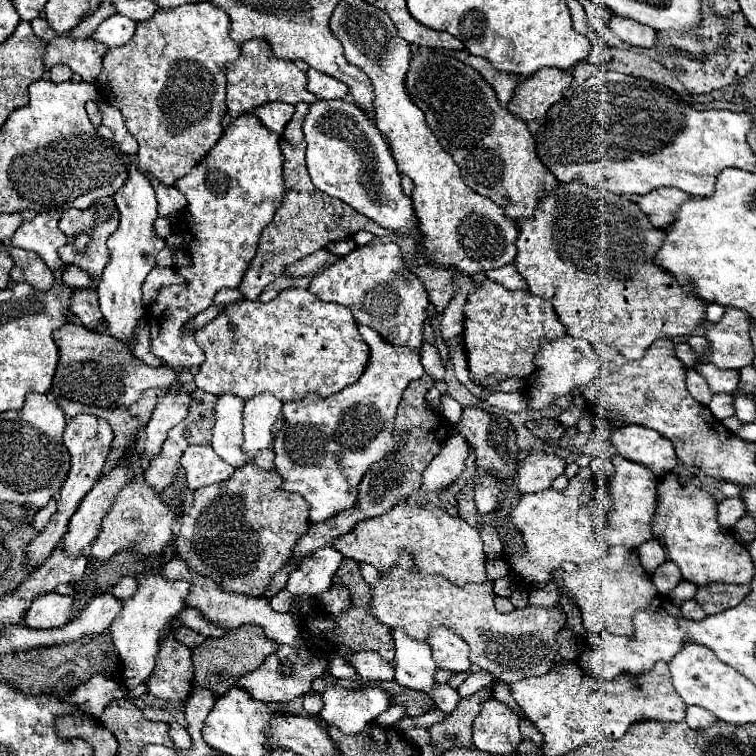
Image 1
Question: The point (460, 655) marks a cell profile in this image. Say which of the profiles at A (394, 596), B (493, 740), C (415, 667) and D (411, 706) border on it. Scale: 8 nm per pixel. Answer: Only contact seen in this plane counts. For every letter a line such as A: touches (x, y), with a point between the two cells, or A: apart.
A: touches (454, 633)
B: apart
C: touches (431, 655)
D: apart

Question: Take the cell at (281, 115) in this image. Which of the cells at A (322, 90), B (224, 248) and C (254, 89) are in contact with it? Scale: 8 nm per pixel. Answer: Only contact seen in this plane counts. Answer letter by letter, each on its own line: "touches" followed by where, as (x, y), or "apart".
A: apart
B: touches (264, 125)
C: touches (271, 101)

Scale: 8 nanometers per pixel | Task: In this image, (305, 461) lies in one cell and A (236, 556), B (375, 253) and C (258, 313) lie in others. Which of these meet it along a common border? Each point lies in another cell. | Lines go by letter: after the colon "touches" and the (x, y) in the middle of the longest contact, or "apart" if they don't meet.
A: touches (294, 492)
B: touches (386, 340)
C: touches (347, 385)

